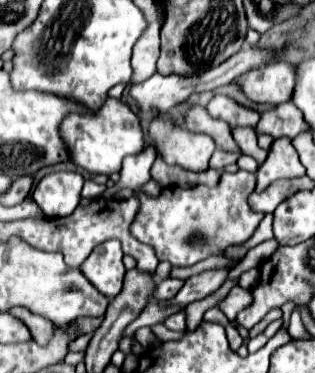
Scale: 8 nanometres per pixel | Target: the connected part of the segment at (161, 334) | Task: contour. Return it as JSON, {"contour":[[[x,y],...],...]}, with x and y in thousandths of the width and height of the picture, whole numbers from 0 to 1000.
{"contour":[[[498,869],[479,877],[489,898],[514,917],[540,912],[565,912],[578,906],[590,887],[559,890],[530,882],[517,869]]]}

